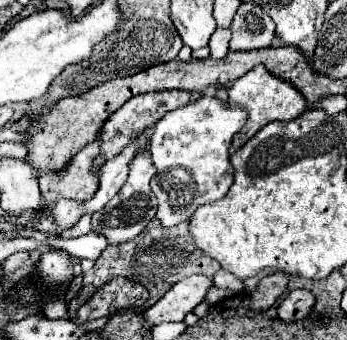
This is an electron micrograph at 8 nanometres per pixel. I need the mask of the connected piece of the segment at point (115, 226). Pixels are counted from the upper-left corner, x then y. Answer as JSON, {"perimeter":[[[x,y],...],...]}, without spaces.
{"perimeter":[[[139,152],[135,156],[135,160],[131,162],[131,172],[129,172],[129,178],[125,182],[125,186],[119,190],[119,194],[109,200],[105,204],[103,210],[99,210],[99,214],[93,214],[91,216],[91,232],[95,234],[103,234],[107,238],[107,244],[109,246],[117,246],[117,244],[125,244],[129,240],[133,240],[139,232],[143,232],[143,228],[155,218],[155,196],[149,188],[149,182],[155,174],[155,168],[153,168],[153,162],[151,162],[151,156],[149,152]]]}

